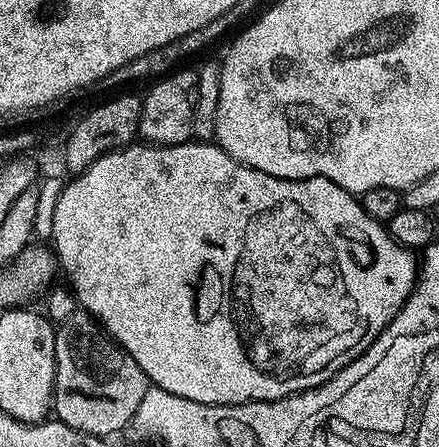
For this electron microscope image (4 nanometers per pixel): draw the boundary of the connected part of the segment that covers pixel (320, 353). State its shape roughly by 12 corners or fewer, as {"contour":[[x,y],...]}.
{"contour":[[105,153],[78,306],[214,407],[368,354],[417,259],[325,177]]}

